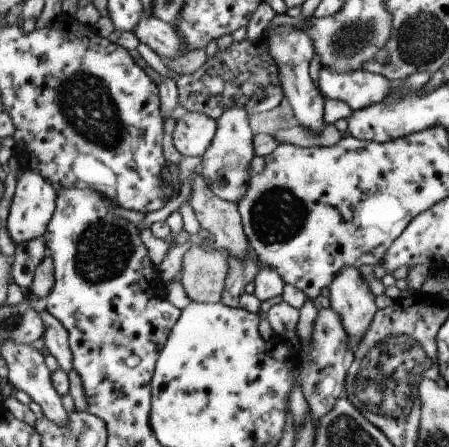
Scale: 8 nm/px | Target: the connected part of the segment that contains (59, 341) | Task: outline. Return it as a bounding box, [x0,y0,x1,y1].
[39,309,74,373]

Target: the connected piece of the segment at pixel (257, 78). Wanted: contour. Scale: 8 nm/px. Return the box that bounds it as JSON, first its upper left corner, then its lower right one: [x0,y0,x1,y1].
[177,33,286,120]

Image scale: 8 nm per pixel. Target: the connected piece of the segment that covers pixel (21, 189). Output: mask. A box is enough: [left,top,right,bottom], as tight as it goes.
[6,169,58,246]

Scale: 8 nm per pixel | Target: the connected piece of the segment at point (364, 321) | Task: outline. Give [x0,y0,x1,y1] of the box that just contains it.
[327,268,376,352]

